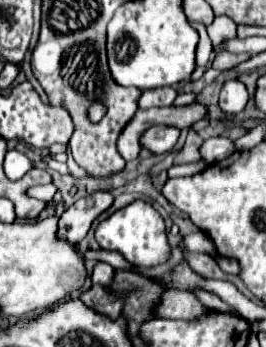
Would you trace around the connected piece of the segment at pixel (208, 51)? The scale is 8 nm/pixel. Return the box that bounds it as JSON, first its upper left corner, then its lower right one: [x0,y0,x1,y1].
[191,22,213,66]

